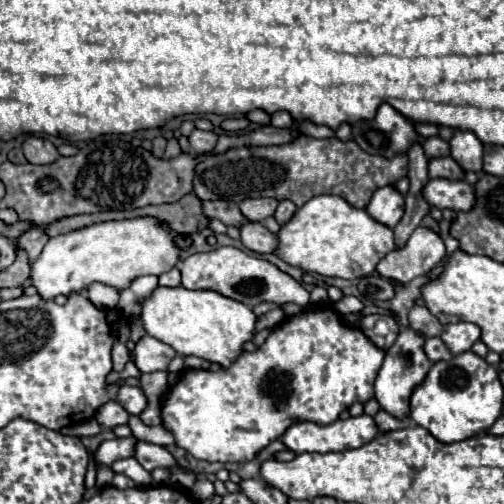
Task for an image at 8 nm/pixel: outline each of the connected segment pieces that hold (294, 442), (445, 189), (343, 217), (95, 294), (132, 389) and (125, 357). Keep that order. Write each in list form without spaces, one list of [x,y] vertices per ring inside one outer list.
[[[362,414],[356,418],[348,418],[348,420],[336,420],[328,426],[318,426],[314,422],[296,422],[294,426],[290,426],[284,436],[282,442],[296,454],[302,452],[342,452],[342,450],[352,450],[352,448],[360,448],[364,444],[368,444],[370,440],[374,440],[378,436],[378,426],[374,422],[372,416]]]
[[[434,178],[428,180],[422,188],[422,194],[430,206],[436,206],[438,210],[452,208],[452,210],[464,210],[474,204],[474,190],[464,180],[446,180],[446,178]]]
[[[340,196],[310,198],[296,214],[276,232],[278,246],[274,254],[286,264],[304,272],[338,278],[362,278],[374,272],[380,258],[396,250],[394,234],[384,224],[378,224],[366,210],[350,208]]]
[[[92,284],[88,288],[88,300],[96,308],[116,308],[118,306],[118,290],[104,286],[104,284]]]
[[[122,384],[122,386],[118,388],[116,402],[118,402],[120,406],[124,406],[124,410],[126,410],[128,414],[140,414],[142,408],[146,408],[146,396],[144,396],[144,392],[142,392],[140,388],[136,388],[136,386],[126,386],[126,384]]]
[[[116,340],[114,346],[112,346],[112,362],[114,362],[114,370],[116,370],[116,372],[122,372],[128,360],[130,360],[128,348],[126,348],[120,340]]]

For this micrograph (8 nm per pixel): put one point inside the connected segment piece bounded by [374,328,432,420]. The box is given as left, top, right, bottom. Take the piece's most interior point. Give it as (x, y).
(405, 367)

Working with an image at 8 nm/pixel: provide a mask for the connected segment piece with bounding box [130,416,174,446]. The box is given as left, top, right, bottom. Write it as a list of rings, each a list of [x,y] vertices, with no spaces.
[[[130,416],[130,430],[138,440],[144,440],[144,442],[152,442],[160,446],[168,446],[174,442],[172,434],[164,426],[146,426],[138,416]]]

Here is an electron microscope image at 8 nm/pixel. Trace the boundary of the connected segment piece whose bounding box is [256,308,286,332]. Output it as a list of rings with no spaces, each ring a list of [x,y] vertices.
[[[274,308],[274,310],[262,314],[262,316],[256,320],[256,332],[264,330],[264,328],[274,328],[274,326],[276,326],[280,320],[284,320],[284,318],[286,318],[286,314],[282,312],[282,308]]]

